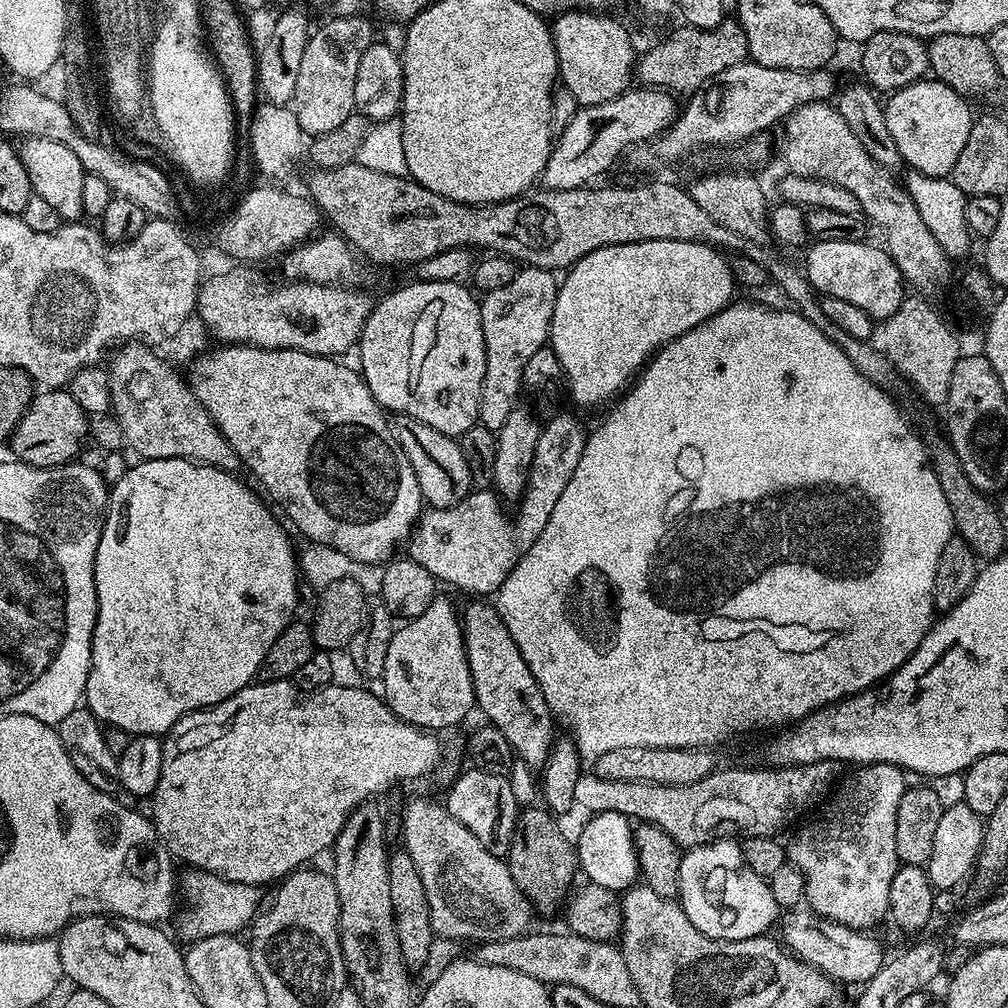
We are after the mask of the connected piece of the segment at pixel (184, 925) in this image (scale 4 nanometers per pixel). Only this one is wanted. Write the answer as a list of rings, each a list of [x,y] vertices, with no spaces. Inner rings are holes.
[[[188,868],[179,877],[178,892],[188,903],[184,916],[177,915],[175,935],[184,942],[195,942],[211,936],[231,936],[240,934],[256,919],[257,912],[262,907],[261,889],[254,884],[230,882],[221,876],[203,872],[200,868]]]

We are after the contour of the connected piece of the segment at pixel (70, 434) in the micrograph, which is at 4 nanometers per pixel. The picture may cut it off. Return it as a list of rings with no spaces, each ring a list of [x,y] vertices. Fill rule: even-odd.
[[[43,389],[34,397],[15,431],[8,440],[17,461],[34,465],[36,468],[53,468],[73,461],[83,440],[87,439],[88,421],[71,391],[67,389]]]

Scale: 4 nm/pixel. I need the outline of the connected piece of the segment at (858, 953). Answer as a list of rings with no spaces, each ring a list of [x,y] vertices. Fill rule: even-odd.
[[[800,908],[787,911],[780,922],[784,946],[797,959],[821,971],[833,981],[864,984],[872,979],[876,969],[875,958],[882,954],[879,942],[857,929],[851,929],[833,920],[822,919],[811,910]]]

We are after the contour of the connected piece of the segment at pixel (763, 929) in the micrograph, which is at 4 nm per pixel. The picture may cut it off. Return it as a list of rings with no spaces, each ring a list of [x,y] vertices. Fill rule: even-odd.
[[[713,838],[706,844],[699,844],[696,848],[689,848],[680,857],[680,895],[678,903],[680,909],[694,922],[706,938],[715,940],[745,940],[755,936],[763,936],[769,931],[772,923],[777,923],[782,909],[774,902],[774,894],[770,890],[767,880],[754,874],[750,866],[746,866],[746,858],[742,854],[740,844],[732,840]]]

